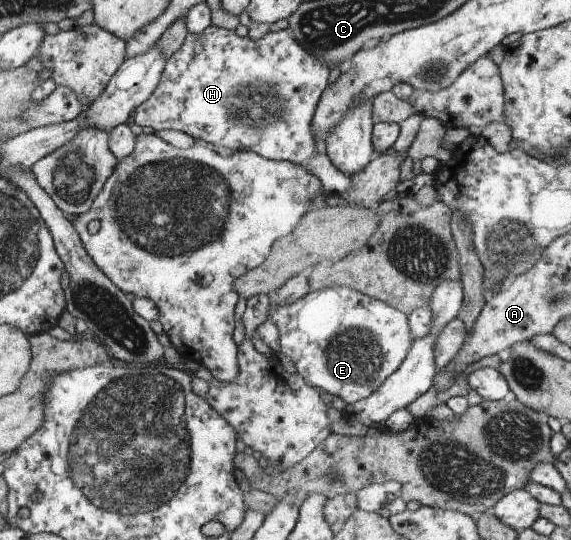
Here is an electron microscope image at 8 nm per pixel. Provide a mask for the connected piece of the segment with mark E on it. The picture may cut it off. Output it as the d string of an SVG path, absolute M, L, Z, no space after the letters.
M348 287L310 291L292 304L266 307L269 309L267 319L273 320L278 327L281 351L291 357L297 373L313 387L335 394L348 404L370 396L395 374L408 357L415 341L409 314Z

